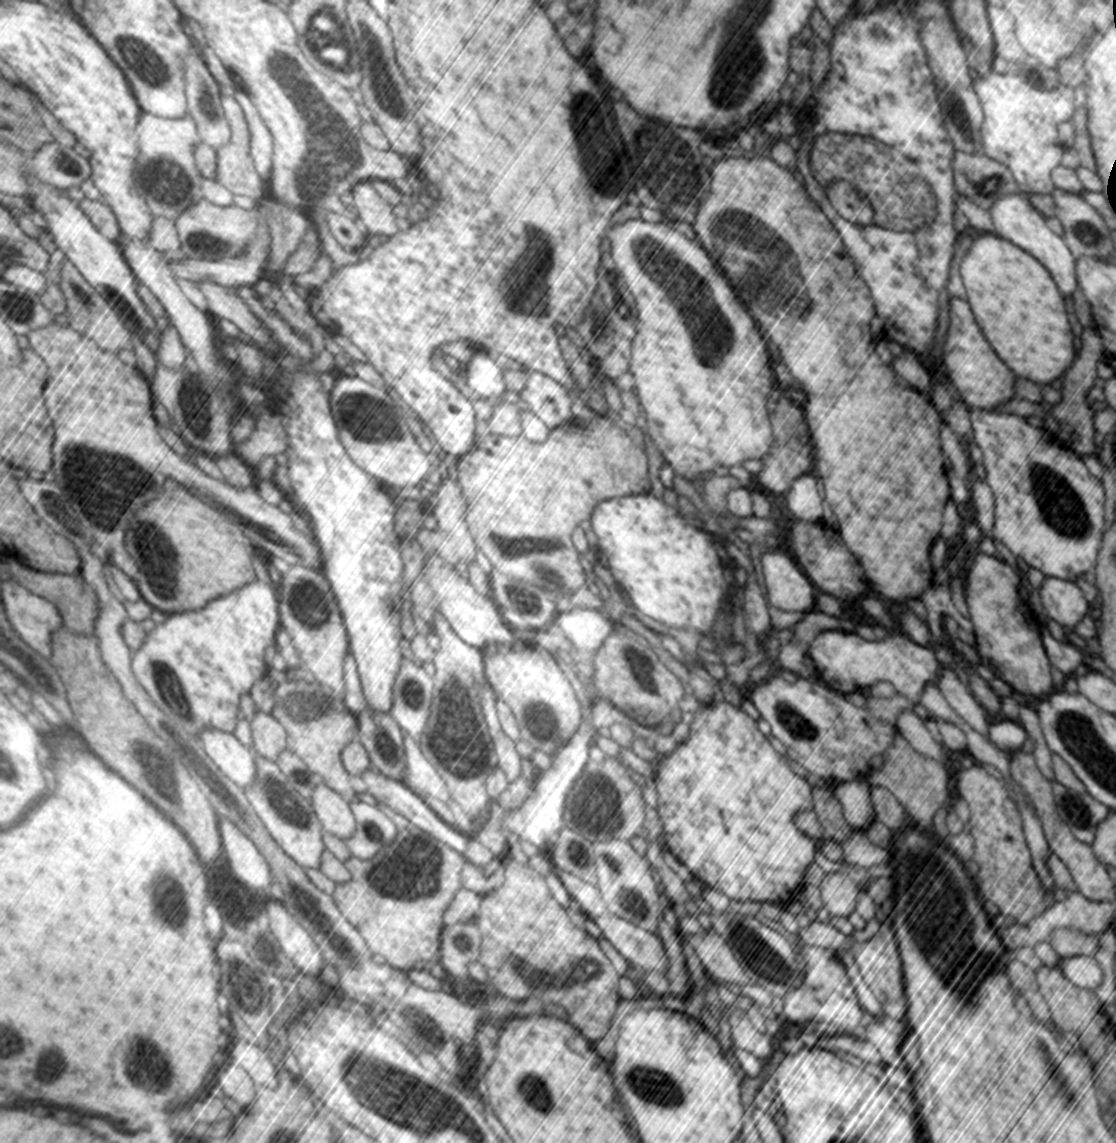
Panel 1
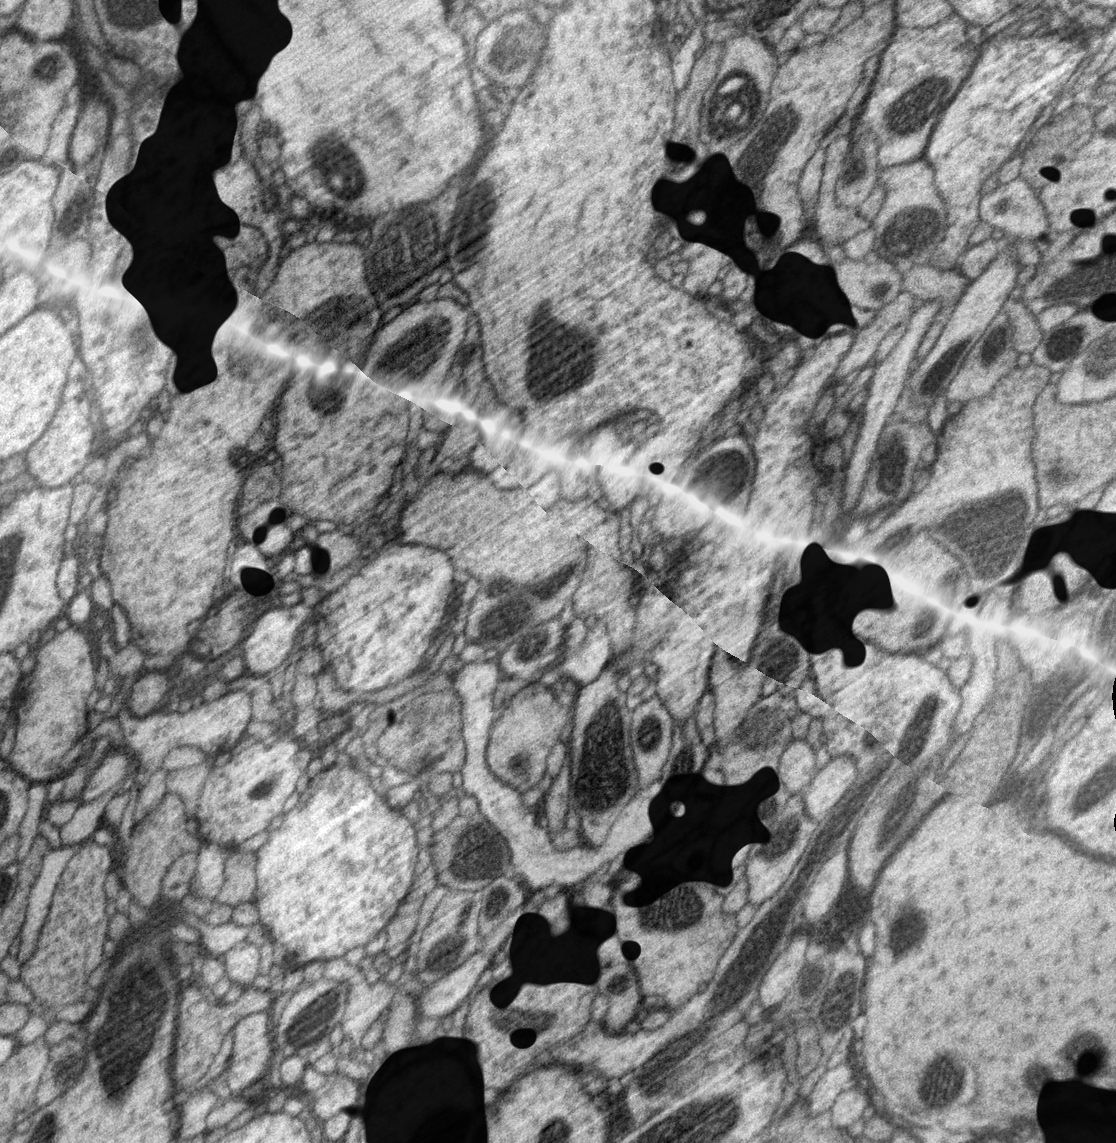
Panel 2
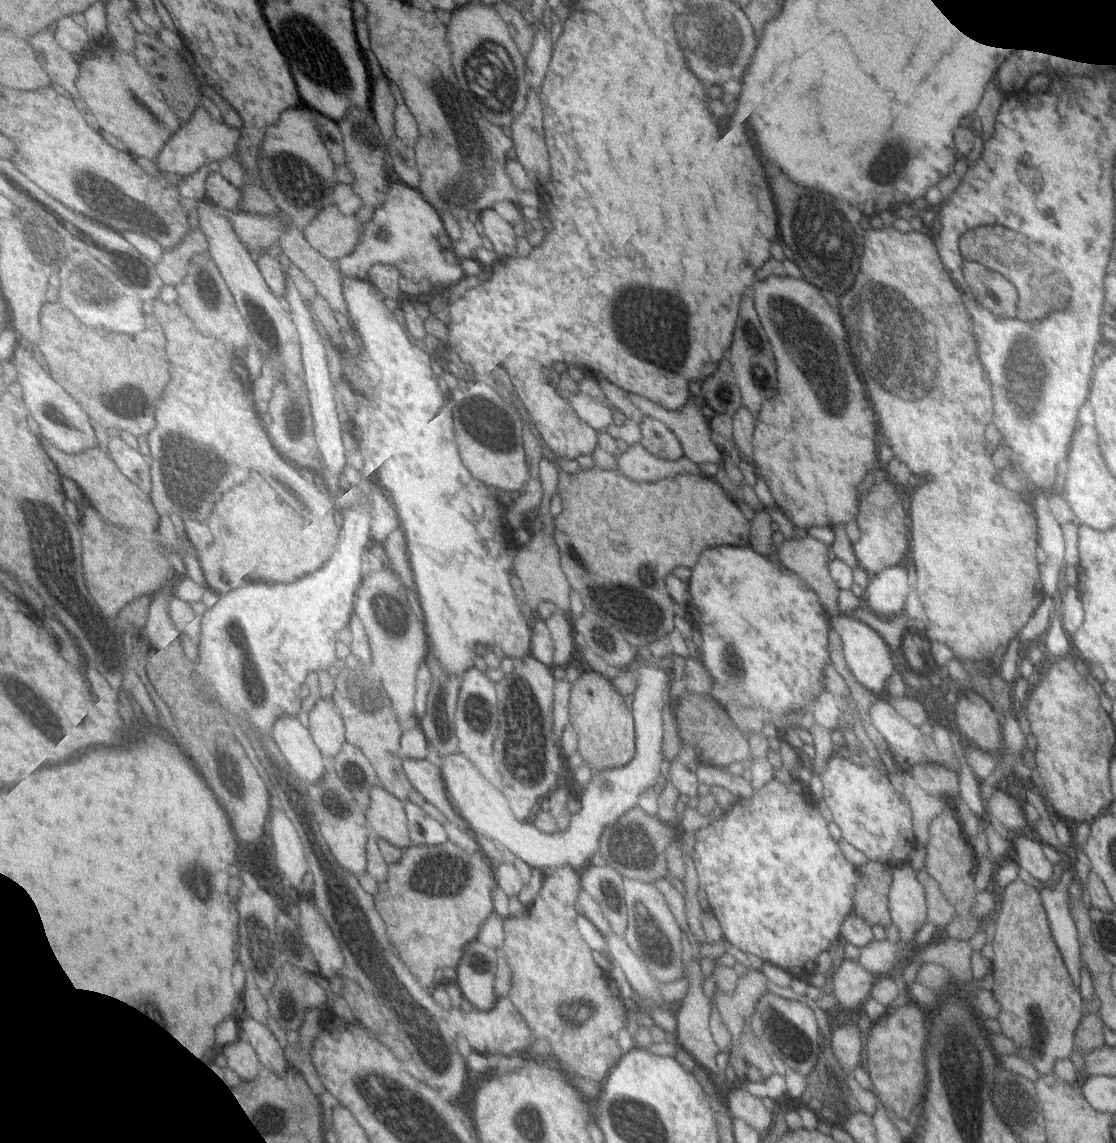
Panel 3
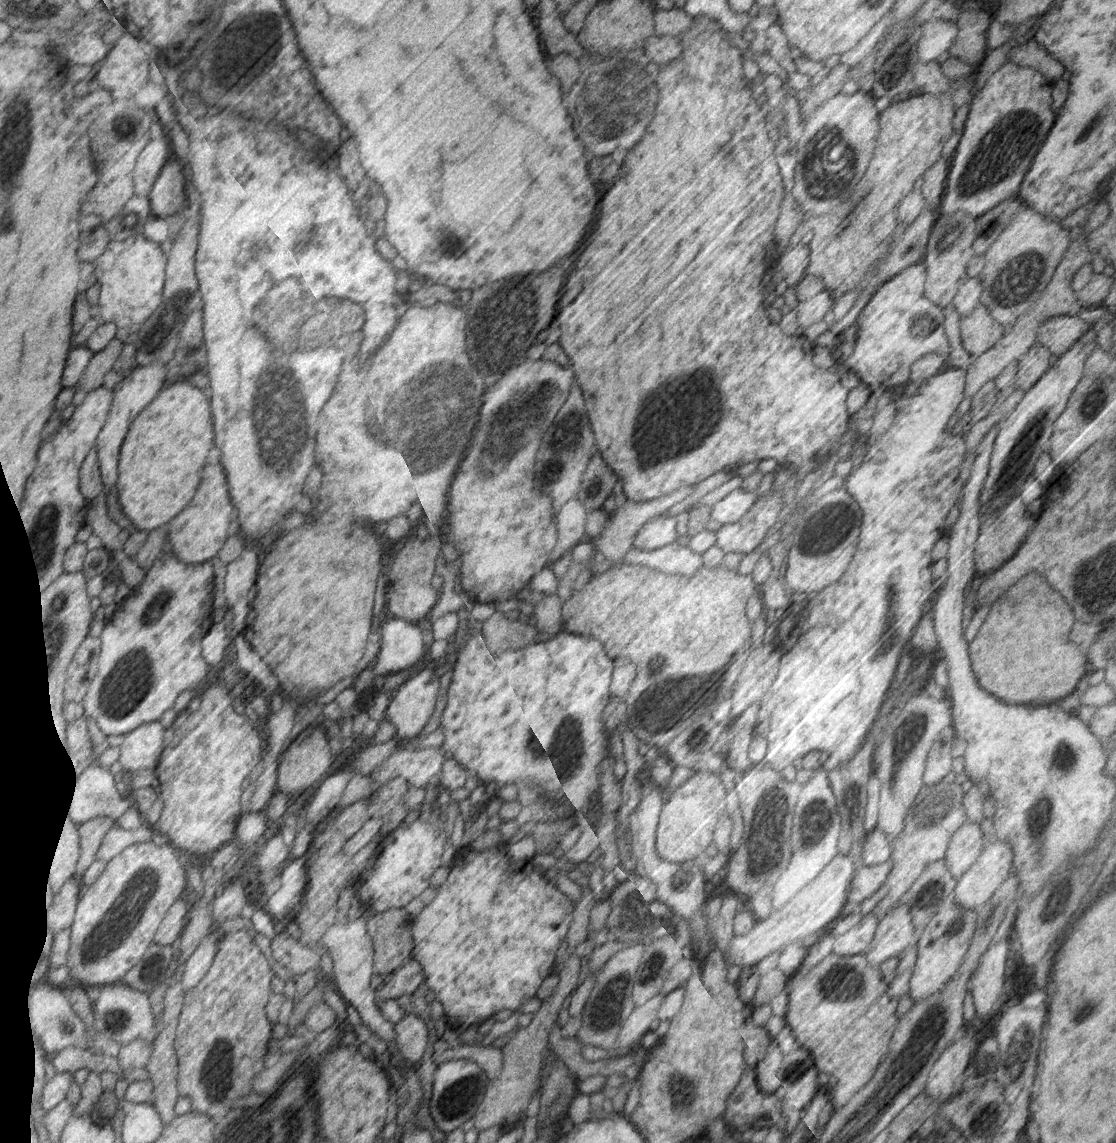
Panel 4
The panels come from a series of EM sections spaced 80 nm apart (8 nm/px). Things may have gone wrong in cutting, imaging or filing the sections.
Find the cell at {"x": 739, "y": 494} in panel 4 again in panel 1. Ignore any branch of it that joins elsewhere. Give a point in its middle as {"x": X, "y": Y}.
{"x": 486, "y": 377}

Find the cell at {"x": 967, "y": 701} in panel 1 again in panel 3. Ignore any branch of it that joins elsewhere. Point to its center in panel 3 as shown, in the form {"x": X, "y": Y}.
{"x": 1006, "y": 809}

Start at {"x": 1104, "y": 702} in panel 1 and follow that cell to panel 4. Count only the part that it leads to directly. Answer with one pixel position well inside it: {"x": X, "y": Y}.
{"x": 116, "y": 840}

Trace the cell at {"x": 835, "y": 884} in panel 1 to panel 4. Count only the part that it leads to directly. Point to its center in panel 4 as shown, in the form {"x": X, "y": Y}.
{"x": 410, "y": 1033}

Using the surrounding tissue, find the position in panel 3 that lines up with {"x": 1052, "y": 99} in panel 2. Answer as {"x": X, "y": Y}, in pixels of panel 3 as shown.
{"x": 173, "y": 29}

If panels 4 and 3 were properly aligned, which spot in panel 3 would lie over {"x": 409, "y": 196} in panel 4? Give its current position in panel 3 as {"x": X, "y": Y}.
{"x": 929, "y": 123}

